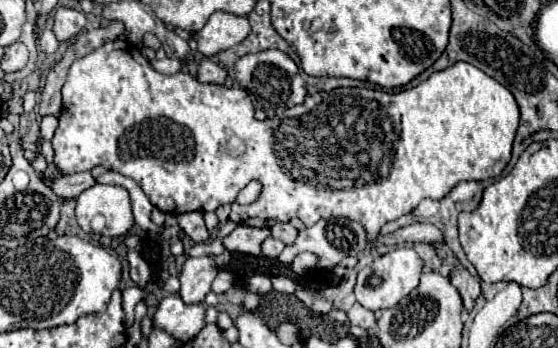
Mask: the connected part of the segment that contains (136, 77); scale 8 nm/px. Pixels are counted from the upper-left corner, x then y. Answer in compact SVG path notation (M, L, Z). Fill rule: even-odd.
M109 40L103 46L95 48L87 56L75 60L69 68L65 86L63 86L63 110L59 116L59 126L53 136L53 148L55 148L55 166L63 170L63 174L75 174L75 172L89 172L95 166L105 166L107 170L115 170L124 176L133 178L145 192L145 196L151 200L153 206L157 206L161 212L167 214L183 214L183 212L213 212L221 204L231 204L230 220L236 224L245 226L255 226L255 228L269 228L277 222L289 222L291 218L299 218L307 228L311 228L317 220L321 218L335 218L335 216L345 216L349 220L357 220L365 226L369 236L377 236L381 226L401 218L409 212L413 212L421 200L431 198L431 200L443 200L459 182L467 180L489 180L495 178L503 172L503 168L511 160L511 148L513 140L519 128L519 106L513 98L513 94L501 86L497 80L475 68L473 64L467 62L457 62L441 72L435 72L425 80L423 84L411 88L411 90L401 90L397 94L389 94L383 90L373 90L373 88L335 88L331 92L317 92L313 96L307 96L301 112L297 112L291 118L285 118L281 122L281 144L277 144L275 138L275 128L279 128L279 120L265 120L259 122L253 116L253 104L245 88L233 86L217 86L217 84L201 84L197 78L193 78L187 72L175 72L175 74L161 74L157 72L149 60L135 48L135 44L127 40ZM121 136L127 138L127 160L121 159L121 150L115 140L121 140ZM257 180L261 184L261 194L253 204L240 205L235 201L235 196L251 182Z

